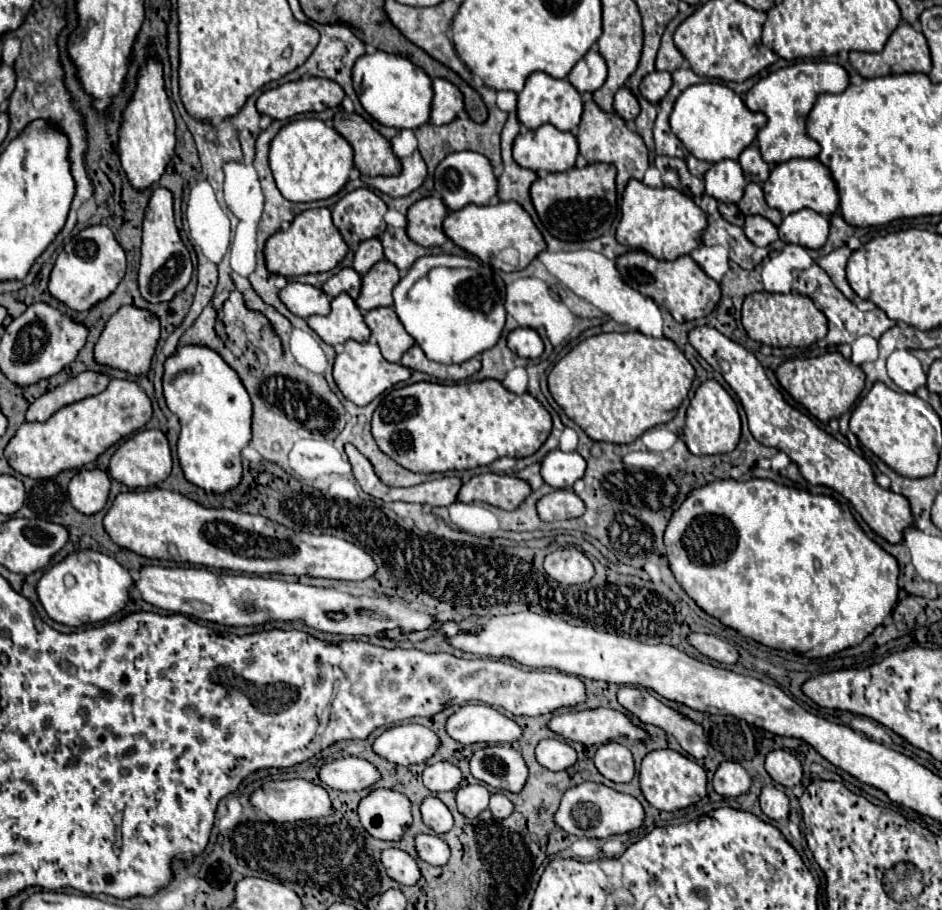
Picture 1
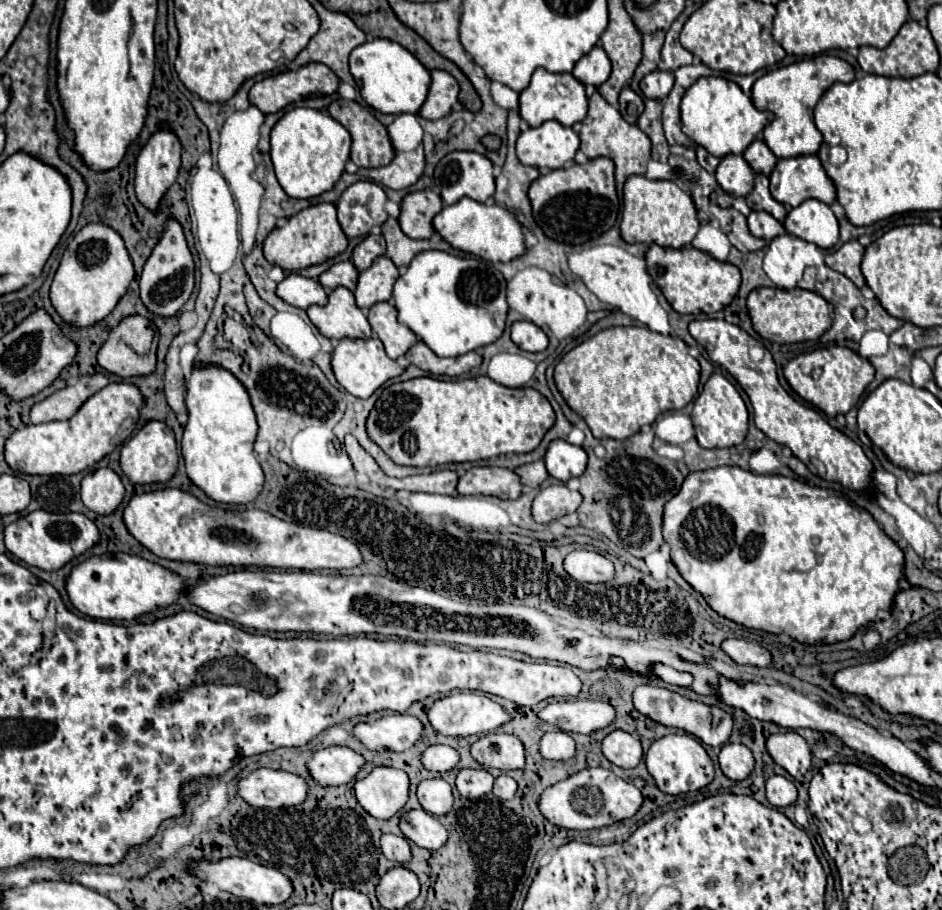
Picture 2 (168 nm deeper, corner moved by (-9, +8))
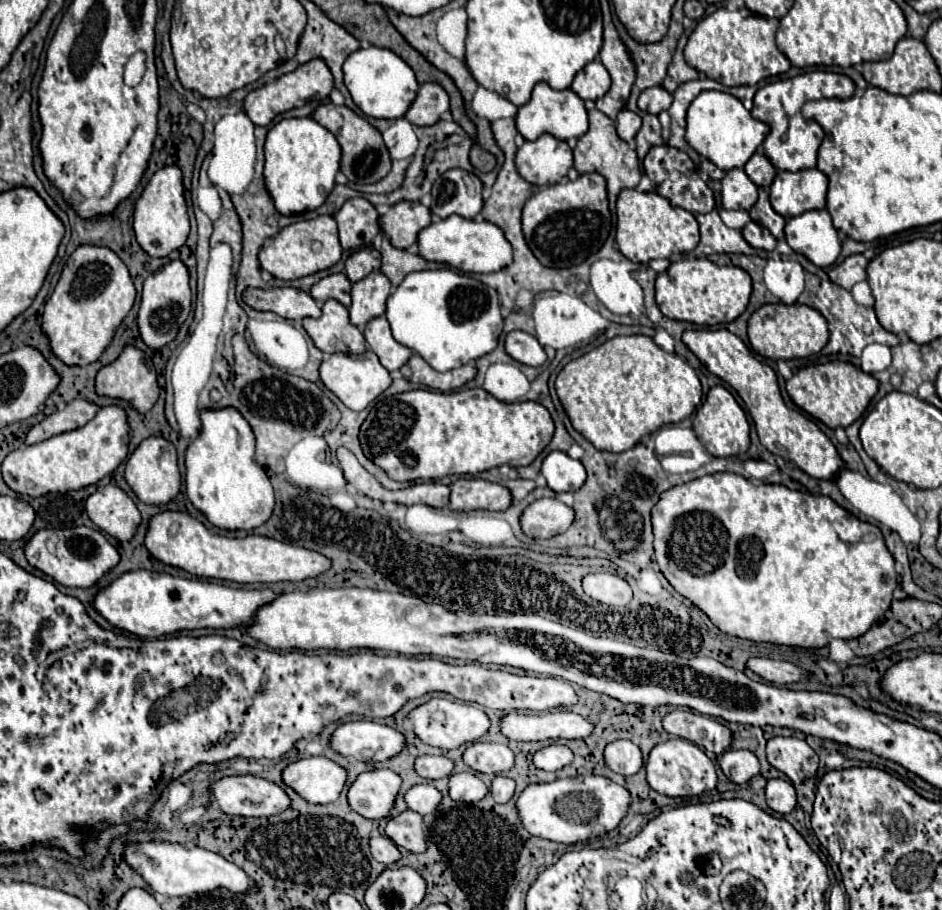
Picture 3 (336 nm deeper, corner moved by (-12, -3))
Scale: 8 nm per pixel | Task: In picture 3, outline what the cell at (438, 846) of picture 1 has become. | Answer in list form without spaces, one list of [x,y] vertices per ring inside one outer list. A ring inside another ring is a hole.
[[[407,809],[401,815],[389,819],[385,831],[397,843],[397,847],[403,847],[411,853],[427,851],[427,839],[423,833],[423,817],[415,811]]]

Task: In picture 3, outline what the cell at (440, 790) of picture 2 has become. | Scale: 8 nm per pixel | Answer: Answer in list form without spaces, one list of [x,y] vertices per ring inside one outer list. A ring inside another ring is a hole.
[[[423,783],[423,785],[415,785],[411,787],[407,793],[405,793],[405,801],[407,801],[407,807],[419,815],[429,815],[433,811],[437,811],[439,803],[441,803],[443,795],[439,789],[435,789],[433,785],[429,783]]]

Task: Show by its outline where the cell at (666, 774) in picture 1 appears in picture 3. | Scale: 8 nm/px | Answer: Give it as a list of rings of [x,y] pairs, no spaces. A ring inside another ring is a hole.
[[[669,739],[665,743],[659,743],[653,747],[647,759],[647,783],[651,789],[655,789],[661,795],[667,797],[695,797],[703,791],[711,791],[717,785],[715,765],[705,755],[703,749],[699,749],[695,743],[685,739]]]

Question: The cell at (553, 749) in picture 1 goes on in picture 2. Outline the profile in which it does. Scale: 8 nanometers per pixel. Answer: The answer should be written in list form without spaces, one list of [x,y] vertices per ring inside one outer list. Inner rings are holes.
[[[556,730],[556,732],[548,732],[542,736],[540,740],[540,754],[546,760],[570,760],[570,756],[574,756],[576,752],[576,744],[570,738],[570,734]]]

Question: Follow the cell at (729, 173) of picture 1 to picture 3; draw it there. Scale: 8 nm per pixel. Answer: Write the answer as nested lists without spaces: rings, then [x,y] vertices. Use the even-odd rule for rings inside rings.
[[[731,169],[721,179],[721,197],[725,209],[745,209],[749,211],[757,201],[757,185],[747,177],[743,169]]]

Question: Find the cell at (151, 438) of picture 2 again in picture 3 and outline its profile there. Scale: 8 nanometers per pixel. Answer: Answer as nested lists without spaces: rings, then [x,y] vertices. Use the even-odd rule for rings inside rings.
[[[149,437],[141,441],[141,445],[125,463],[125,481],[129,483],[131,491],[139,497],[139,501],[151,505],[169,503],[181,489],[181,473],[177,467],[175,445],[165,437]]]

